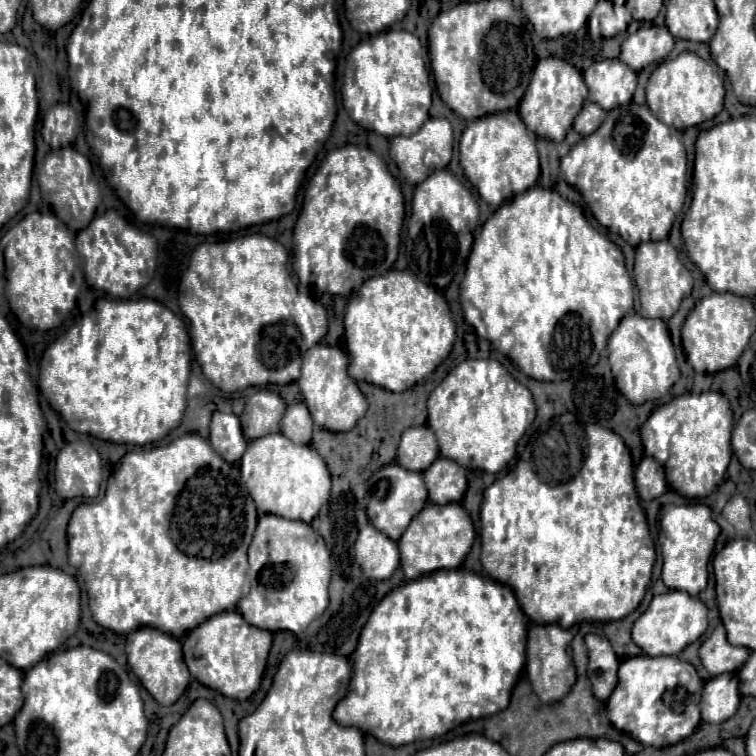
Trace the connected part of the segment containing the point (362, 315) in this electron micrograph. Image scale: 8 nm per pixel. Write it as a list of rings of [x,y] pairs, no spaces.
[[[391,269],[385,275],[371,277],[348,299],[345,309],[345,345],[349,353],[349,377],[363,383],[379,385],[387,391],[401,393],[433,373],[435,367],[451,353],[455,343],[455,321],[443,294],[433,285],[421,281],[410,271]]]

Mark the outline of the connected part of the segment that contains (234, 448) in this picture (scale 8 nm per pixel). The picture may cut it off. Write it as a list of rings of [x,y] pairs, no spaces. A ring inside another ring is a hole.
[[[213,413],[209,441],[213,449],[229,463],[239,463],[247,449],[247,439],[241,431],[241,423],[235,413]]]

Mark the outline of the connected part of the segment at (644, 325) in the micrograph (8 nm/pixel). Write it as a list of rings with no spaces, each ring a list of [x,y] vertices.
[[[627,315],[621,319],[619,327],[611,333],[609,343],[609,365],[617,383],[617,389],[633,405],[641,405],[651,399],[663,397],[671,385],[679,379],[679,367],[675,361],[675,349],[663,321],[643,319],[639,315]]]

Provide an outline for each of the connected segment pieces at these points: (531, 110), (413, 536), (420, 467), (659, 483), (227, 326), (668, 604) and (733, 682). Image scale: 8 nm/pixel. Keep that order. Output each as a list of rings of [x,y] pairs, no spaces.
[[[547,57],[541,59],[533,69],[529,89],[525,91],[525,97],[519,103],[519,115],[525,121],[527,129],[533,131],[537,137],[563,141],[575,115],[581,111],[585,99],[587,99],[587,87],[583,83],[581,71],[559,57]]]
[[[459,503],[449,505],[427,505],[413,517],[401,539],[397,541],[401,551],[401,569],[407,579],[417,579],[425,573],[437,571],[437,569],[457,569],[475,539],[475,529],[471,523],[471,517]]]
[[[427,425],[409,427],[403,431],[401,443],[397,447],[397,461],[401,467],[421,473],[437,459],[437,455],[437,441]]]
[[[645,457],[635,468],[634,482],[641,501],[653,501],[667,491],[663,465],[653,457]]]
[[[265,235],[239,237],[225,243],[202,243],[193,251],[187,271],[179,283],[179,307],[191,321],[193,355],[205,377],[225,393],[241,391],[251,385],[287,385],[301,375],[301,345],[317,345],[327,333],[325,307],[298,292],[287,271],[285,247]]]
[[[669,591],[665,595],[655,595],[647,611],[633,623],[631,637],[635,645],[643,649],[645,655],[677,655],[689,643],[699,639],[707,629],[707,607],[685,591]]]
[[[723,673],[709,679],[701,695],[701,719],[707,723],[723,723],[731,719],[739,707],[739,681],[735,673]]]

